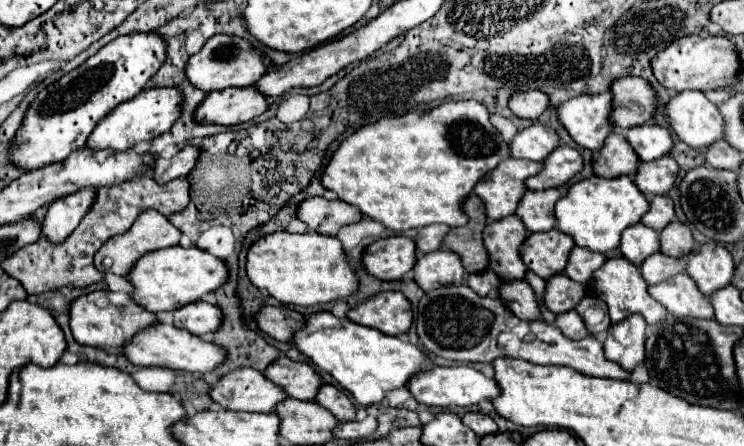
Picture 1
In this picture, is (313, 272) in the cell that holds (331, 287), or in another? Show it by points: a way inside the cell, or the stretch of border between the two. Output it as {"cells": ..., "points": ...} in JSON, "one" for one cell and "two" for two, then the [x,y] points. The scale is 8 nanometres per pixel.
{"cells":"one","points":[[322,277]]}

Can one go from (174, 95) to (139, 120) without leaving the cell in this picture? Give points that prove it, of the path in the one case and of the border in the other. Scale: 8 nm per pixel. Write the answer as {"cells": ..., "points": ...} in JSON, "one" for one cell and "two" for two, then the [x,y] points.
{"cells":"one","points":[[157,109],[142,116]]}

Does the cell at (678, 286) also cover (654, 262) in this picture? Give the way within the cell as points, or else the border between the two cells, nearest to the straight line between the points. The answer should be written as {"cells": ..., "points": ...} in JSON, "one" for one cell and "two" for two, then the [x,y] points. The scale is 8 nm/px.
{"cells":"two","points":[[649,285],[659,284],[660,282],[665,282],[666,280],[673,278],[674,276],[676,276],[676,274],[685,273]]}

